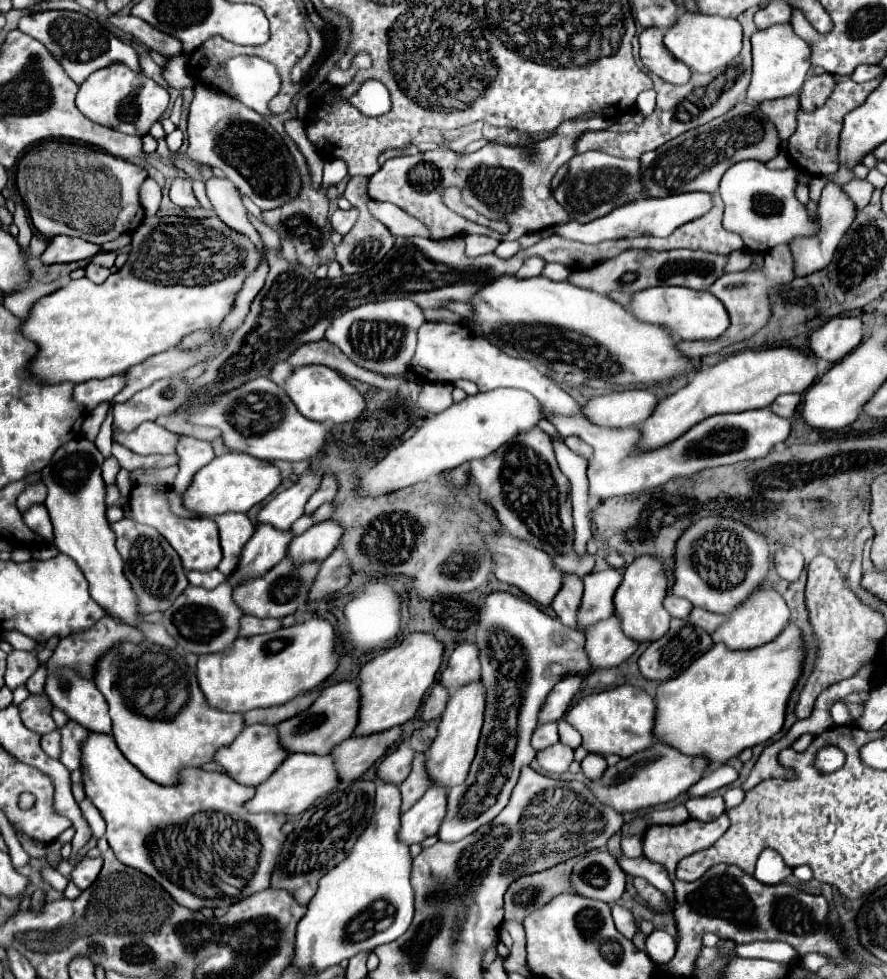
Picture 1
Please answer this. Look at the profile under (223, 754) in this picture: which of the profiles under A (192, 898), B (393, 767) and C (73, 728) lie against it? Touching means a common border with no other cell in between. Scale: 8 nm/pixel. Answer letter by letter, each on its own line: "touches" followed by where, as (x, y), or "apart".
A: touches (239, 782)
B: apart
C: apart

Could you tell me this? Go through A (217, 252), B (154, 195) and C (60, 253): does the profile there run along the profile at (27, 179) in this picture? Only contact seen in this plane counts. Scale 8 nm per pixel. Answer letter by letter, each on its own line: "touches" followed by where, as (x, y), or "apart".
A: touches (138, 226)
B: touches (139, 197)
C: touches (78, 237)

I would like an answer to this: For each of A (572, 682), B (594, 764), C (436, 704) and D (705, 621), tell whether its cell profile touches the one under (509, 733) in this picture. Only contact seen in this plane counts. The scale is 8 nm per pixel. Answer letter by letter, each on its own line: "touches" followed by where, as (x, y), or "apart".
A: touches (543, 703)
B: apart
C: apart
D: apart

